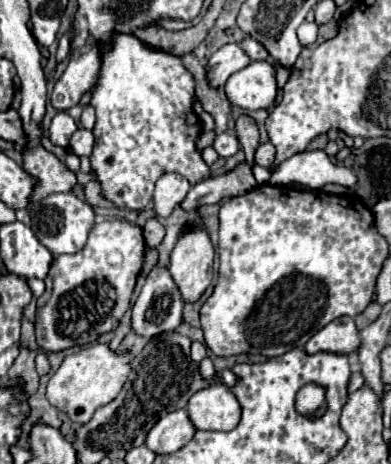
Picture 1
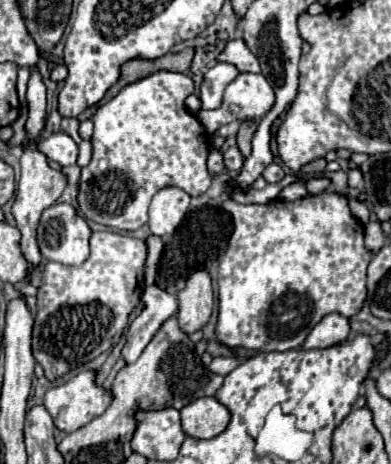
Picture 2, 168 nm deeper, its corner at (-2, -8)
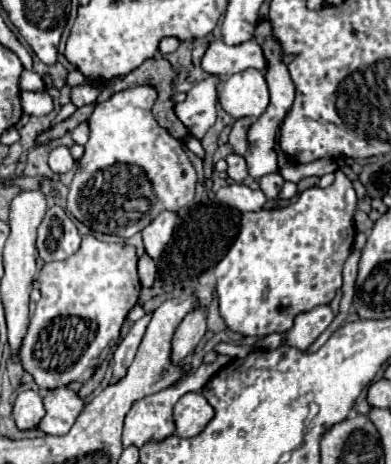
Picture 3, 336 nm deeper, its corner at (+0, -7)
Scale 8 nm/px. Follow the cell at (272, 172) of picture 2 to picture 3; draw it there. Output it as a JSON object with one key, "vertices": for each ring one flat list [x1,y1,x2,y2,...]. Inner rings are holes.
{"vertices":[[270,173,270,175,264,175,258,183,260,183,262,193,264,193,268,199,276,199,278,193,280,193,280,187,282,187,282,183,284,183,284,179,282,179,278,173]]}

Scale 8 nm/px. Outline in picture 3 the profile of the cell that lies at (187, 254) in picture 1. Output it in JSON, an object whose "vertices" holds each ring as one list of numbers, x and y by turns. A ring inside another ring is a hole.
{"vertices":[[194,309,192,313,188,313,182,323,178,325,174,339,172,339,172,363,180,363,182,359,186,359,196,345,200,343,200,339,206,333,206,317,202,313,202,309]]}

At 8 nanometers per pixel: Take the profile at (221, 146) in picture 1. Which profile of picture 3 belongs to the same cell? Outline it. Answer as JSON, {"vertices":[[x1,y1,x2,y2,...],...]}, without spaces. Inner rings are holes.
{"vertices":[[232,153,232,155,226,157,226,163,228,163,228,171,226,171,226,173,228,173,230,179,234,179,236,183,240,183,240,181,246,179,246,175,248,175,248,167,246,167,244,157]]}

